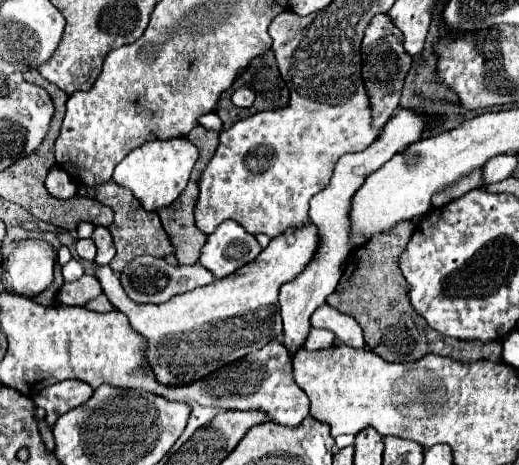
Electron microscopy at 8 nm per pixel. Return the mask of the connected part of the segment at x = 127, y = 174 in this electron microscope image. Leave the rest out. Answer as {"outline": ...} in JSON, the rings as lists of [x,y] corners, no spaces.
{"outline":[[[169,138],[169,140],[153,140],[135,150],[131,150],[125,160],[113,172],[113,180],[125,188],[129,188],[135,198],[145,206],[145,210],[157,210],[171,206],[173,200],[185,190],[189,182],[189,174],[199,158],[199,150],[187,138]]]}

